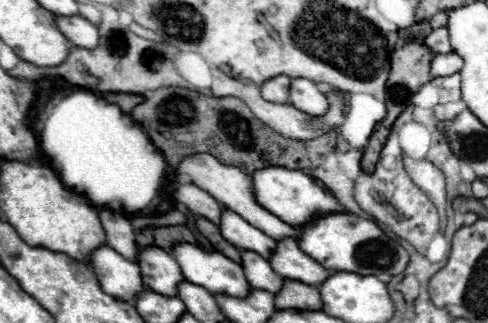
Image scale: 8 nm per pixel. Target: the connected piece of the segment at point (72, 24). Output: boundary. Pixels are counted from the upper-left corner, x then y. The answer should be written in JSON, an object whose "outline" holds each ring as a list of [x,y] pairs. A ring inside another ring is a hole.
{"outline":[[[58,16],[56,24],[60,32],[80,48],[96,48],[98,46],[98,28],[82,16]]]}

